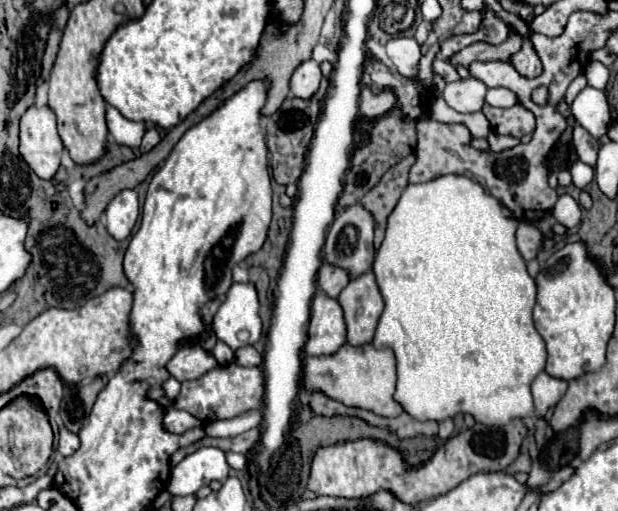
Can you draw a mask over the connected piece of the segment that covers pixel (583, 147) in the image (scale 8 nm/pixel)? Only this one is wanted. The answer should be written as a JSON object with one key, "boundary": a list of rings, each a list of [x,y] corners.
{"boundary":[[[575,126],[573,130],[573,146],[575,146],[575,152],[579,156],[581,162],[589,164],[589,166],[595,166],[595,160],[597,160],[597,146],[593,142],[593,136],[583,128],[583,126]]]}

